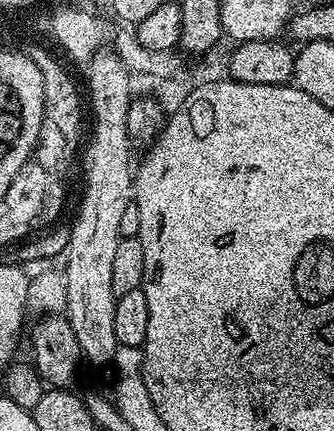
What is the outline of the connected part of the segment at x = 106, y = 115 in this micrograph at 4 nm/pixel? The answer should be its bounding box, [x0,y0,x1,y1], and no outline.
[64,54,135,364]

